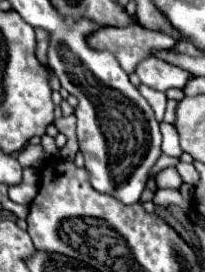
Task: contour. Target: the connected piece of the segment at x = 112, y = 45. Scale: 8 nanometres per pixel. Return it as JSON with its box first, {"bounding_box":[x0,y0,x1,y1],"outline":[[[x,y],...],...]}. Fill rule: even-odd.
{"bounding_box":[89,23,175,73],"outline":[[[131,23],[129,27],[103,27],[101,31],[95,31],[89,39],[89,45],[93,49],[107,49],[111,51],[121,69],[125,73],[133,73],[135,65],[149,57],[151,49],[169,49],[175,45],[175,39],[169,35],[163,35],[161,31],[145,29],[137,23]]]}

